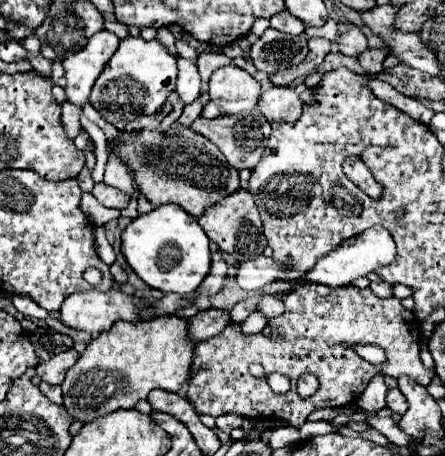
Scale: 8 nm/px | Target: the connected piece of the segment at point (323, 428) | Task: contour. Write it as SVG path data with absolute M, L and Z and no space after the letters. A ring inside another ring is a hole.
M306 421L304 425L299 428L302 439L309 439L313 436L328 434L332 432L339 432L345 426L335 429L331 422L326 421Z

